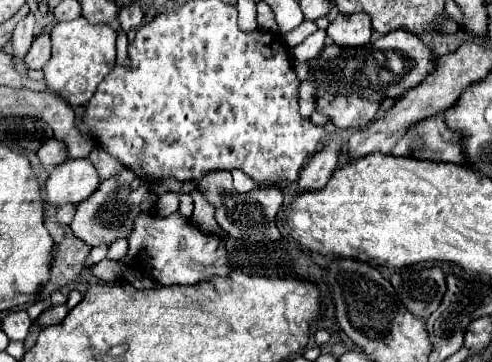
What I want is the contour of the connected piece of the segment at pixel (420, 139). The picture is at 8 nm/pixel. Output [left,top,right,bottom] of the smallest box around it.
[391,115,463,163]

